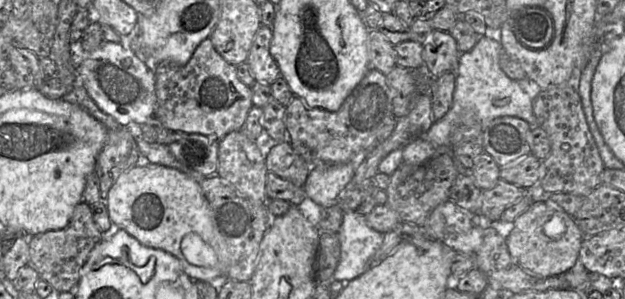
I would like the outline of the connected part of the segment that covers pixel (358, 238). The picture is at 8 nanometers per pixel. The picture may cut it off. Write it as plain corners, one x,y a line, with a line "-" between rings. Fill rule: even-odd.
356,210
345,211
338,231
340,240
340,258
333,274
333,280
350,281
364,273
370,266
370,260
380,248
383,234
368,226
365,216

